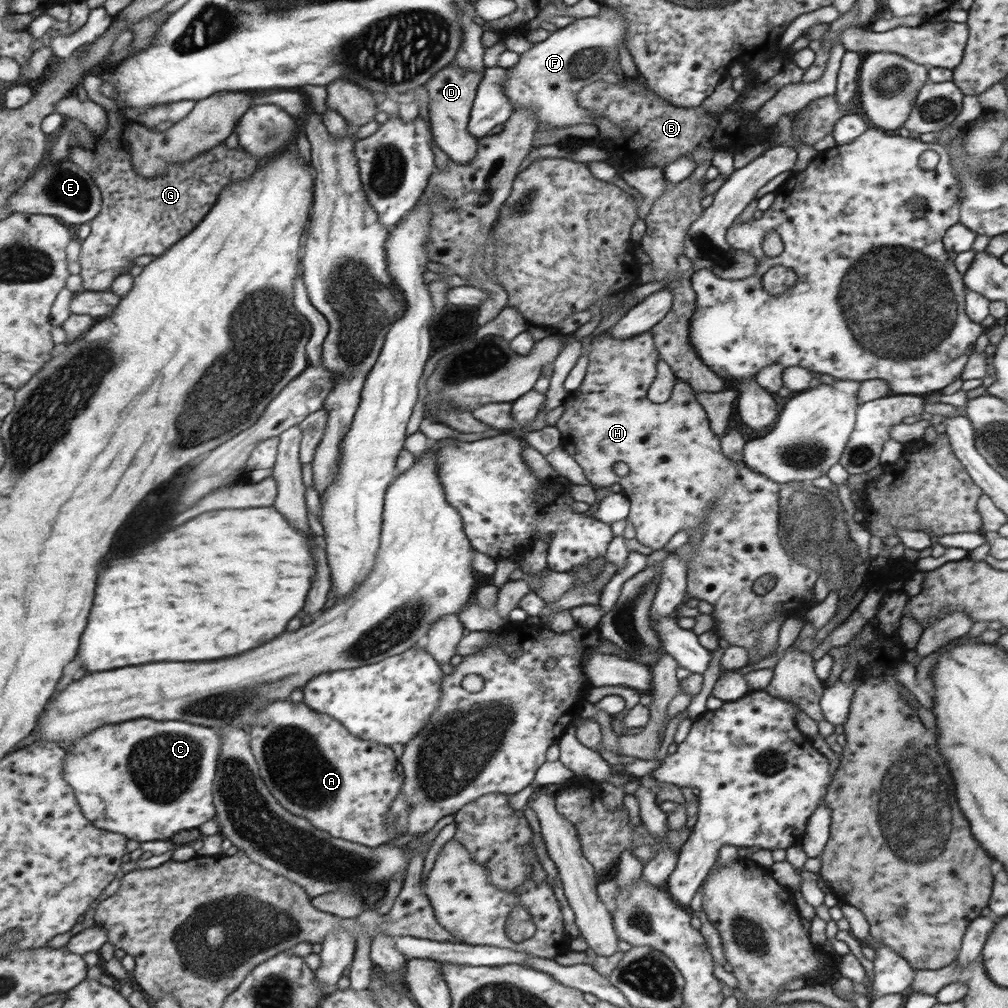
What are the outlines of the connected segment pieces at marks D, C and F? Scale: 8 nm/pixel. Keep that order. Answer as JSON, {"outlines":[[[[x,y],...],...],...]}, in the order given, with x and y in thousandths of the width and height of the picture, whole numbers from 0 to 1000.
{"outlines":[[[[446,64],[437,68],[421,83],[426,95],[426,122],[429,123],[429,135],[432,135],[437,149],[450,161],[470,161],[470,157],[474,153],[475,138],[465,130],[464,124],[467,119],[467,110],[470,107],[471,95],[474,93],[475,83],[478,81],[478,72]]],[[[129,714],[107,718],[69,738],[65,769],[75,783],[83,809],[105,824],[127,829],[137,836],[167,834],[181,823],[202,819],[217,808],[213,778],[220,758],[221,729],[206,719],[179,714]]],[[[598,3],[595,6],[595,14],[571,19],[515,54],[514,63],[506,67],[506,74],[499,81],[510,108],[531,109],[535,123],[560,126],[587,124],[587,113],[574,104],[572,93],[598,73],[610,71],[609,65],[616,69],[613,44],[622,47],[625,36],[625,21],[617,9]]]]}

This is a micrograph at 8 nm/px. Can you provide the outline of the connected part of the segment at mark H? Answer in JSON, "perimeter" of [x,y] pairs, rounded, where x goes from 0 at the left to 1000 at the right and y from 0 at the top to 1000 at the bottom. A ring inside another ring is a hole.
{"perimeter":[[[644,328],[623,336],[611,336],[597,330],[587,336],[585,345],[579,378],[575,385],[563,389],[559,398],[560,408],[551,421],[558,430],[556,442],[577,463],[585,481],[605,484],[613,478],[617,482],[616,488],[625,497],[622,516],[630,522],[630,534],[649,547],[658,545],[667,533],[680,524],[683,525],[683,535],[688,534],[688,525],[701,515],[699,527],[688,550],[689,553],[682,563],[683,589],[707,601],[705,611],[714,634],[726,641],[739,643],[743,647],[744,659],[753,657],[759,652],[754,650],[751,642],[755,626],[775,609],[786,609],[787,613],[797,614],[804,602],[798,592],[808,584],[813,572],[809,564],[782,556],[778,544],[774,542],[772,488],[775,480],[748,468],[737,458],[732,460],[722,456],[714,446],[713,433],[705,425],[699,405],[682,379],[672,375],[662,399],[653,401],[643,397],[643,387],[651,377],[654,349]],[[611,458],[619,458],[625,463],[623,471],[615,473],[609,470],[607,464]],[[710,490],[711,499],[703,505],[702,498]],[[758,569],[768,570],[770,580],[758,591],[752,591],[746,586],[746,580]]]}

